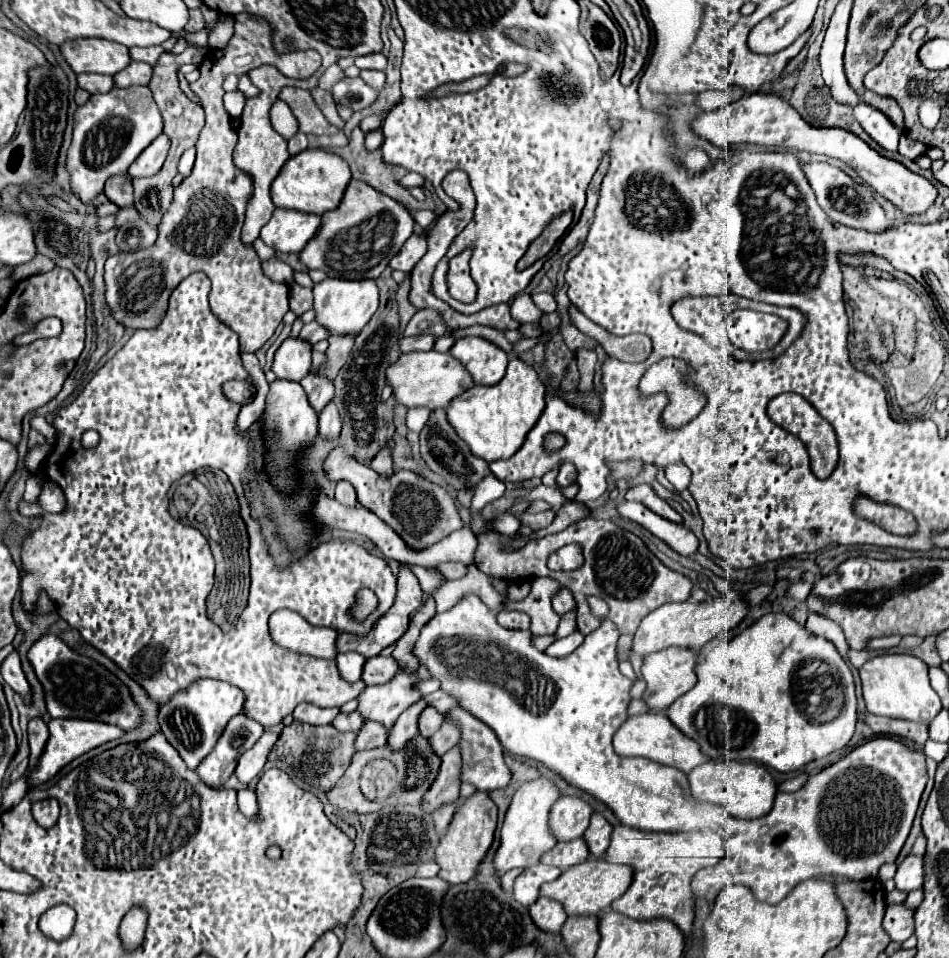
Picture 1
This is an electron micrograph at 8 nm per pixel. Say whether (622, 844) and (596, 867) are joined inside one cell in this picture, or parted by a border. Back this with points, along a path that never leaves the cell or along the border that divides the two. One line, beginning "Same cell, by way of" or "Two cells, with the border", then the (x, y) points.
Two cells, with the border (603, 856), (607, 862), (625, 863), (634, 868), (631, 886), (627, 888), (625, 894), (611, 904), (610, 909)

